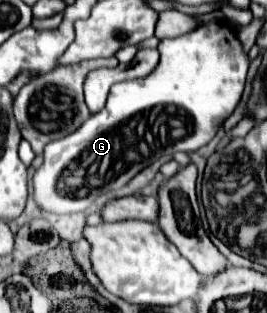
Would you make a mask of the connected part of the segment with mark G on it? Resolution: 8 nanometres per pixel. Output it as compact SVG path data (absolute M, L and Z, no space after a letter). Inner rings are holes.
M209 21L207 25L199 25L197 29L185 35L173 39L161 39L159 47L161 47L161 61L157 65L157 71L153 71L153 75L113 85L107 105L99 113L91 115L77 131L57 141L51 141L45 147L43 153L45 161L35 171L33 177L35 201L41 209L51 213L87 211L89 205L93 205L99 195L125 187L137 173L141 173L153 161L163 159L163 153L165 155L173 155L177 151L191 153L207 145L215 137L219 125L223 125L223 121L235 111L245 89L249 59L241 49L235 29L229 27L227 21Z

